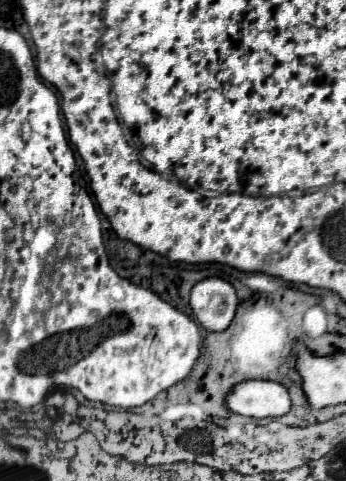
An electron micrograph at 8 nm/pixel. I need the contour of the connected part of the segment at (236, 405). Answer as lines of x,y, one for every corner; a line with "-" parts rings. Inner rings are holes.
244,380
232,386
224,406
240,416
280,418
290,410
290,398
282,384
270,380

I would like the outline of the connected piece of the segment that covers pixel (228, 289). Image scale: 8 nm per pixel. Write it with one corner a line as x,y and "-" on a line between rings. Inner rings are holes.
218,276
200,280
190,292
190,308
210,332
226,330
236,314
236,306
238,298
234,286

